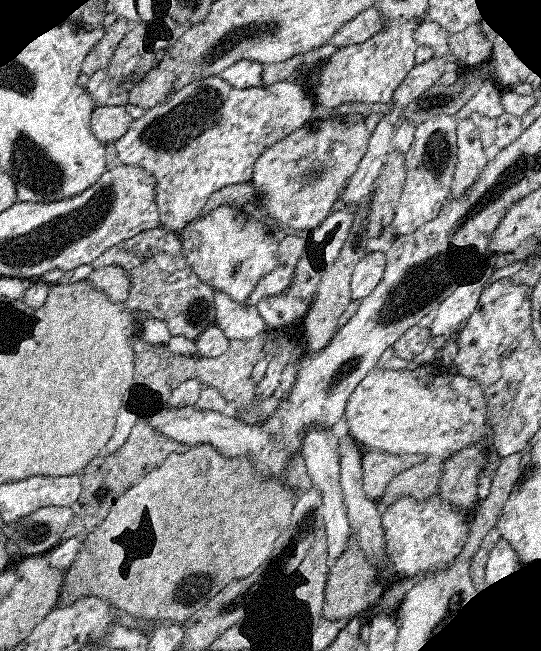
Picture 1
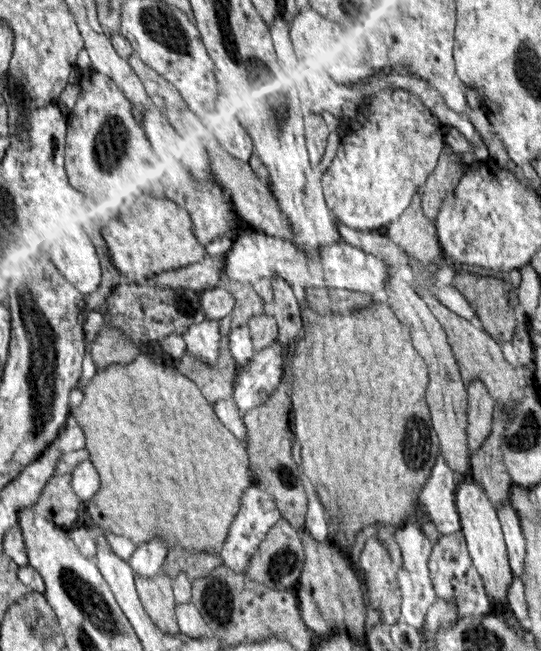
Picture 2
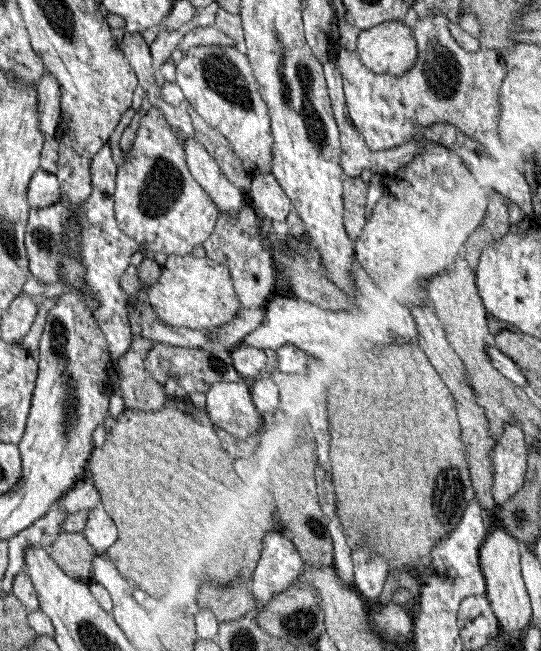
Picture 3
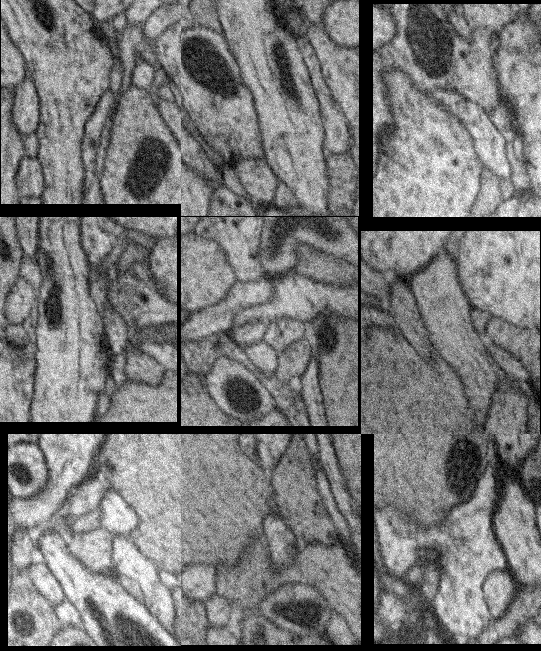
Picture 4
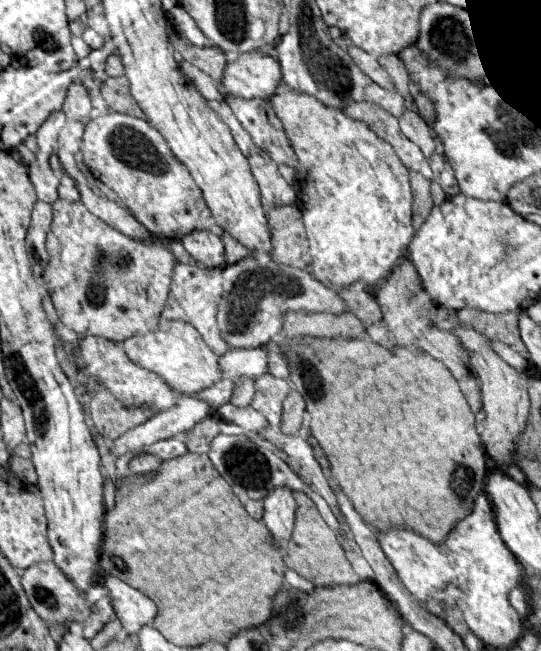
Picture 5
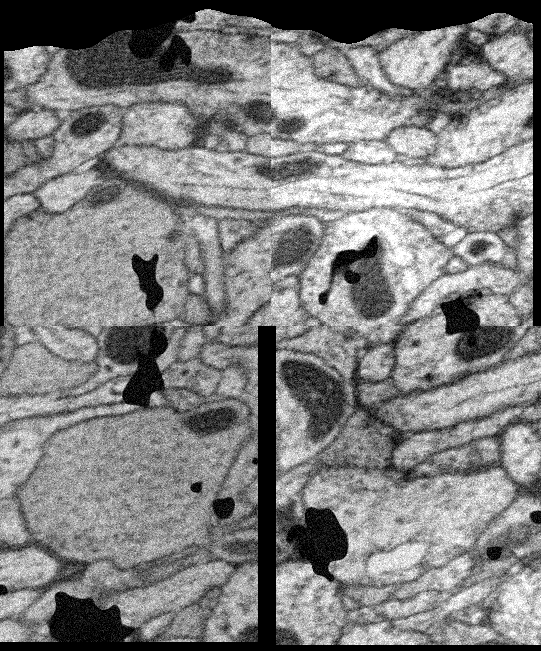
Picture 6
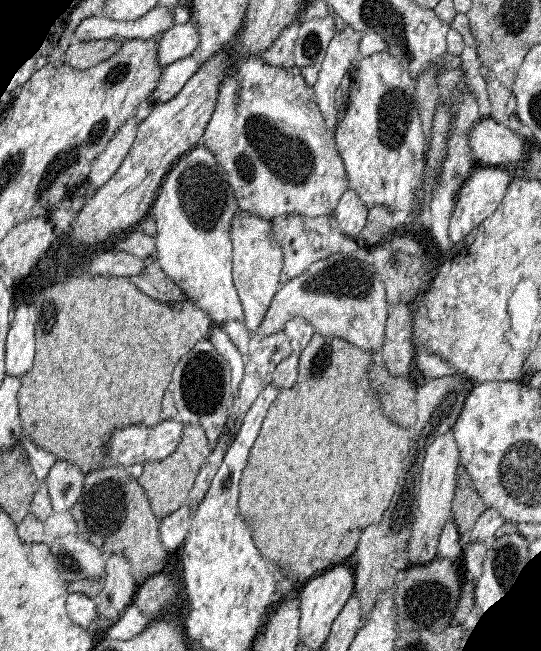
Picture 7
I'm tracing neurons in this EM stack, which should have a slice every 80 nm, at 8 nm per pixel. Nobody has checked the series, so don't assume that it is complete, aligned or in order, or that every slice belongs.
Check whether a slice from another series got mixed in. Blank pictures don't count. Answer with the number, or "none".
none

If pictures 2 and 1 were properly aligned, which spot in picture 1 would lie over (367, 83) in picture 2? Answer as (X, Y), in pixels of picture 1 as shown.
(481, 360)

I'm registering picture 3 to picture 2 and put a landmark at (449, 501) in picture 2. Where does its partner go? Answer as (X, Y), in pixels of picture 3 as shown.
(477, 560)

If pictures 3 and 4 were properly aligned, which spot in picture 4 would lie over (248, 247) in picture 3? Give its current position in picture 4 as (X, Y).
(237, 224)

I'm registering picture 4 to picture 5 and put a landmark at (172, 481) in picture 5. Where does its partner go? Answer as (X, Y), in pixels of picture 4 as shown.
(167, 388)

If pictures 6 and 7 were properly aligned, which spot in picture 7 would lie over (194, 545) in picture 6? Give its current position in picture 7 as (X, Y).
(404, 457)

